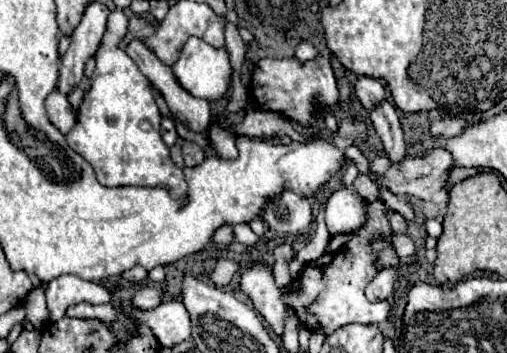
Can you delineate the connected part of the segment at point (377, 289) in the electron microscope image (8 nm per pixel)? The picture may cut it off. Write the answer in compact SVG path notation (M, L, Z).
M386 268L380 270L374 280L366 286L366 298L370 302L378 302L378 300L386 300L392 292L394 292L394 282L396 282L396 270L394 268Z

